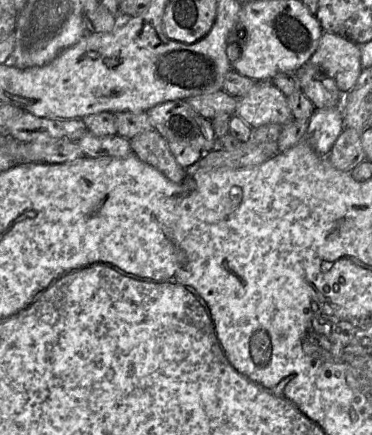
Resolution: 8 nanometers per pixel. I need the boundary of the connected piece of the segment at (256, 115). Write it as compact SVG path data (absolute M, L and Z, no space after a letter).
M271 81L257 82L245 96L238 98L235 114L251 128L271 123L284 125L293 119L287 97Z

